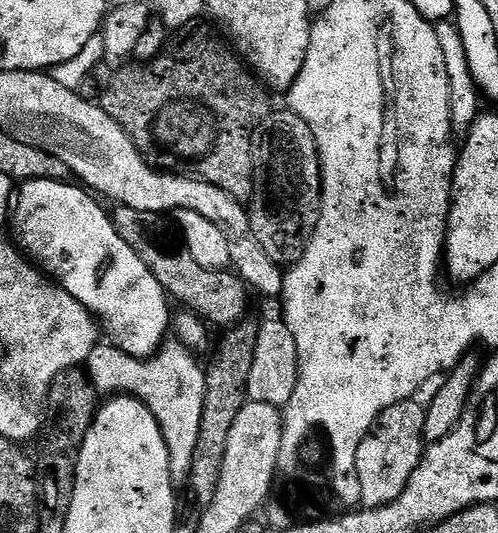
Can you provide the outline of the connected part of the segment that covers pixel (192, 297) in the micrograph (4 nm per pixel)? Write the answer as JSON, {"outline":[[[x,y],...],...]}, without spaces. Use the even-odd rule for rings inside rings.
{"outline":[[[118,205],[111,217],[116,233],[120,234],[121,240],[128,244],[129,249],[137,253],[137,257],[147,264],[149,271],[159,280],[166,295],[174,303],[182,302],[186,311],[198,314],[204,318],[210,327],[228,328],[237,325],[246,317],[245,309],[249,306],[250,291],[244,282],[237,277],[236,273],[228,269],[212,270],[203,268],[203,264],[195,264],[195,256],[180,245],[172,246],[164,242],[155,231],[149,227],[150,219],[130,206]]]}

